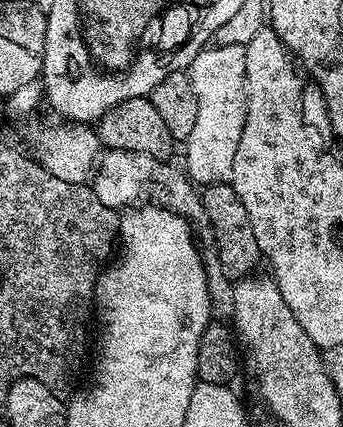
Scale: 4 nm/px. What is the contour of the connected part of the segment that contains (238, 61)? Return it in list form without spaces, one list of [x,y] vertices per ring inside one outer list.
[[[207,45],[190,62],[188,74],[192,89],[196,89],[196,125],[184,141],[184,171],[195,184],[219,182],[220,177],[229,176],[232,161],[236,161],[236,145],[240,145],[246,120],[245,56],[246,48],[240,45]]]

